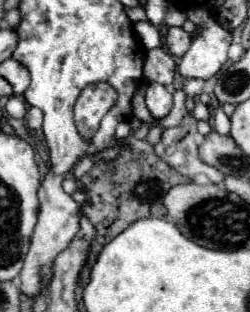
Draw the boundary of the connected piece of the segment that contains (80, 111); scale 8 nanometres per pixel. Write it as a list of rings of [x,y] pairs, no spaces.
[[[90,84],[82,90],[82,94],[76,100],[74,106],[74,122],[78,126],[80,136],[90,140],[98,126],[102,116],[116,104],[116,90],[108,84]]]

